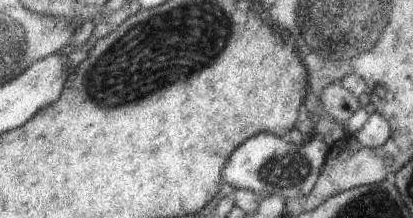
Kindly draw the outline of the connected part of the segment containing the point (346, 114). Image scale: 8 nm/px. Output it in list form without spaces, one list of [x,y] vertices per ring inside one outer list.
[[[338,83],[328,85],[322,91],[322,108],[331,119],[343,125],[360,108],[359,98]]]

